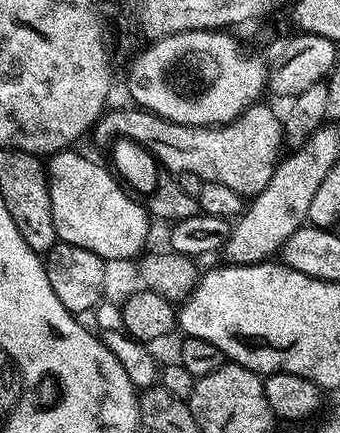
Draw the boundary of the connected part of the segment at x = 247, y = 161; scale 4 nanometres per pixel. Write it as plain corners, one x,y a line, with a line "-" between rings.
263,103
252,104
230,124
209,128
174,124
138,106
119,108
116,112
107,110
99,117
93,136
106,146
120,138
132,140
147,148
168,173
197,174
205,182
221,182
221,186
229,186
229,190
237,190
237,194
253,198
269,186
269,178
273,178
275,165
281,159
279,148
284,147
280,117

